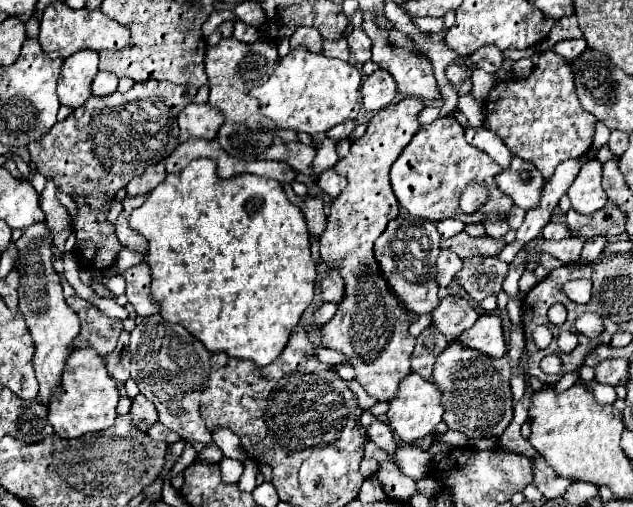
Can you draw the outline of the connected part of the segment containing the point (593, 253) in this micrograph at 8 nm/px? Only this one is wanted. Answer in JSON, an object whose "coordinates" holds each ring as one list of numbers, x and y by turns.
{"coordinates":[[594,236,586,242,584,250,582,250,582,256,580,256,580,262,582,264,590,264,592,260,596,260,600,256,600,252,604,250,606,246,606,238,604,236]]}

